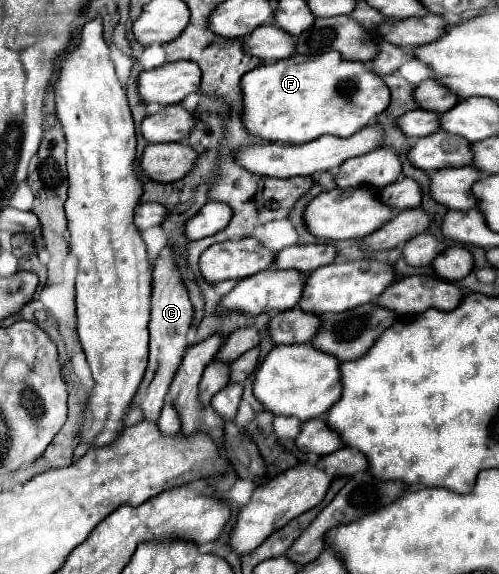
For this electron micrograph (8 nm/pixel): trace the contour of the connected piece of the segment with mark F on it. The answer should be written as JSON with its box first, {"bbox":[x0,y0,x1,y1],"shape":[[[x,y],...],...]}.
{"bbox":[242,51,390,145],"shape":[[[326,51],[324,55],[292,55],[272,65],[260,65],[242,77],[244,91],[244,125],[252,135],[260,135],[270,143],[300,145],[314,141],[322,135],[350,137],[364,129],[374,117],[378,117],[390,103],[390,89],[376,73],[368,71],[360,61],[346,61],[338,51]]]}

